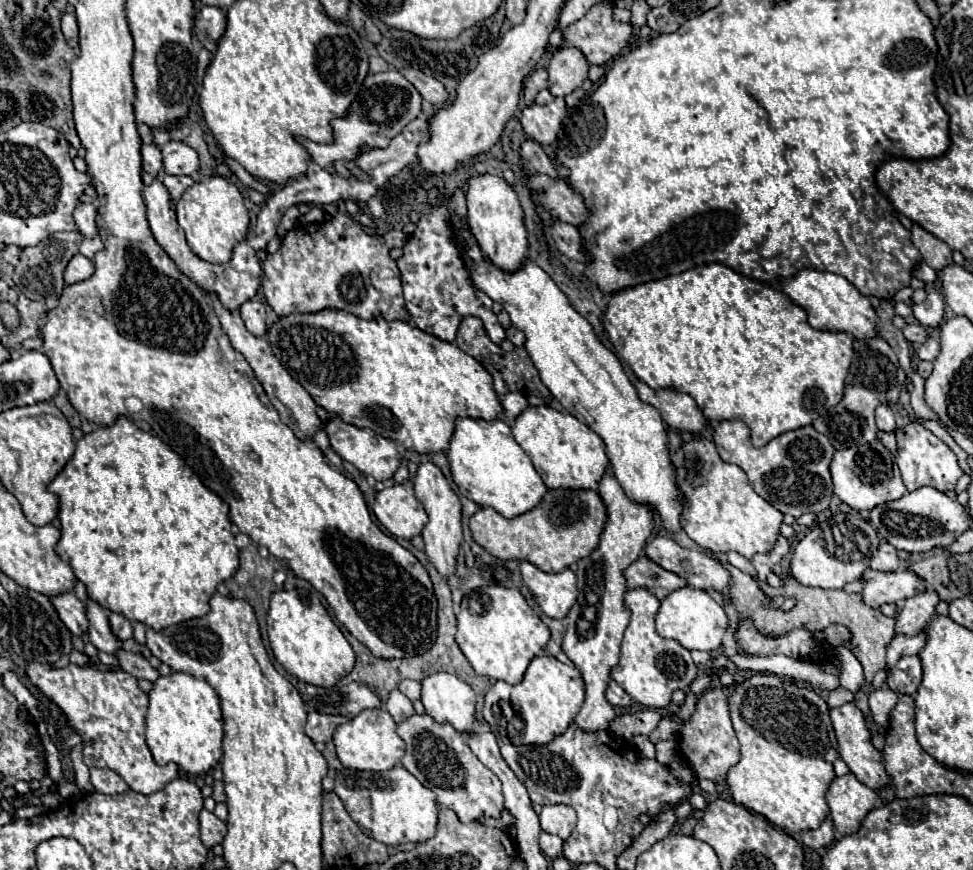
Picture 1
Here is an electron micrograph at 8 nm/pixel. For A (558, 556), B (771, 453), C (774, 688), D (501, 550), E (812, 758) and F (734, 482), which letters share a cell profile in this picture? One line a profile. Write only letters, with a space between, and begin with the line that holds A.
A D
B
C E
F

